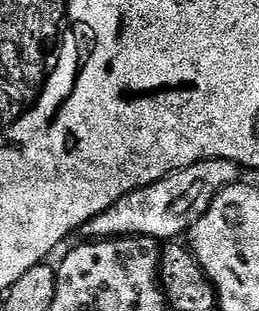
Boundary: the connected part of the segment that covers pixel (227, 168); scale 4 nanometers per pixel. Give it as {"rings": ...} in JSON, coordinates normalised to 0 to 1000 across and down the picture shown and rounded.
{"rings":[[[788,511],[776,524],[699,537],[637,576],[583,588],[575,601],[537,601],[525,614],[475,627],[452,653],[425,659],[425,672],[378,685],[378,698],[324,720],[320,765],[340,775],[483,762],[552,762],[606,775],[676,772],[741,740],[741,727],[815,666],[838,621],[915,585],[931,572],[927,559],[931,540],[869,511]]]}

